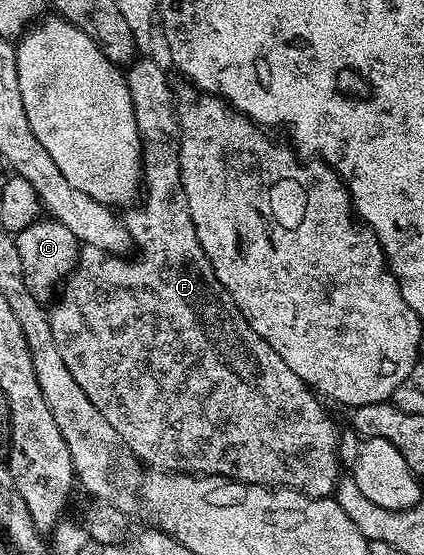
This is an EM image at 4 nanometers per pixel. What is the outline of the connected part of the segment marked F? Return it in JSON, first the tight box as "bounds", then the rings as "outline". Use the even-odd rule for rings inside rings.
{"bounds":[49,61,341,497],"outline":[[[139,61],[131,70],[129,68],[126,70],[125,76],[133,99],[133,111],[137,115],[137,127],[143,144],[143,183],[141,186],[142,197],[144,196],[143,205],[136,204],[128,208],[127,217],[125,215],[125,224],[134,248],[136,250],[139,248],[139,258],[136,261],[126,261],[129,260],[126,256],[106,253],[105,250],[98,250],[97,247],[91,245],[84,244],[80,248],[79,259],[74,269],[62,282],[63,298],[59,302],[56,300],[49,309],[53,339],[57,342],[57,351],[61,351],[61,360],[65,362],[65,367],[69,367],[73,379],[77,379],[81,391],[89,395],[89,403],[93,403],[93,407],[97,407],[97,411],[105,415],[105,423],[109,423],[109,427],[117,431],[120,439],[144,466],[151,465],[147,467],[155,471],[230,477],[233,481],[243,481],[247,485],[286,487],[295,489],[306,497],[331,497],[335,486],[341,480],[340,430],[335,429],[334,421],[323,410],[324,402],[300,377],[293,375],[293,371],[289,371],[289,366],[285,364],[285,359],[281,359],[281,355],[277,355],[277,351],[273,351],[273,347],[269,347],[269,343],[265,343],[261,335],[257,335],[257,331],[249,327],[237,303],[233,303],[229,291],[225,291],[221,279],[217,279],[197,239],[197,231],[189,215],[189,199],[185,199],[185,191],[181,183],[177,97],[171,94],[171,89],[167,86],[167,77],[163,74],[162,67],[155,61]]]}

